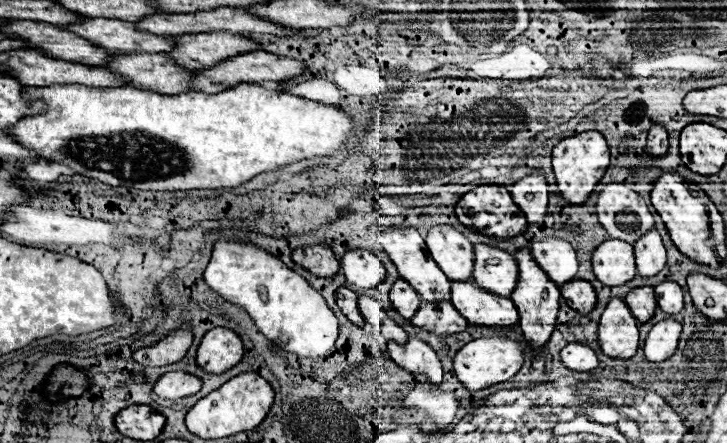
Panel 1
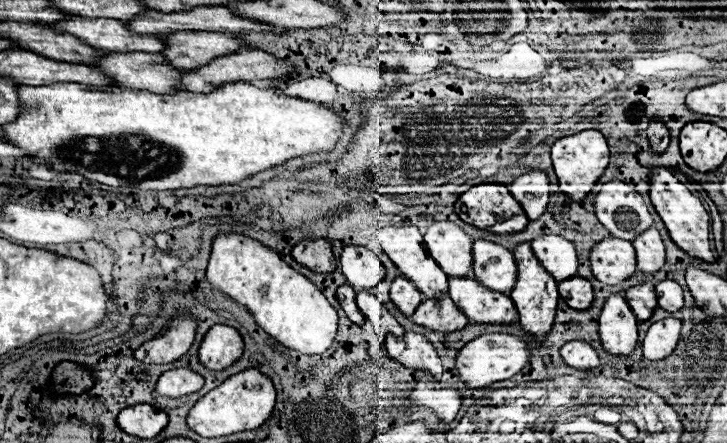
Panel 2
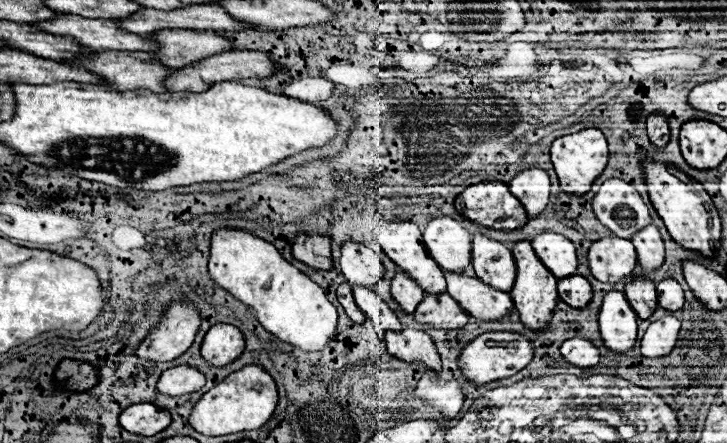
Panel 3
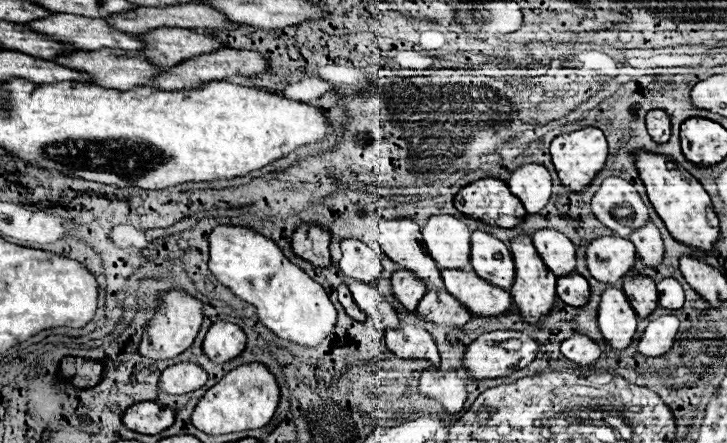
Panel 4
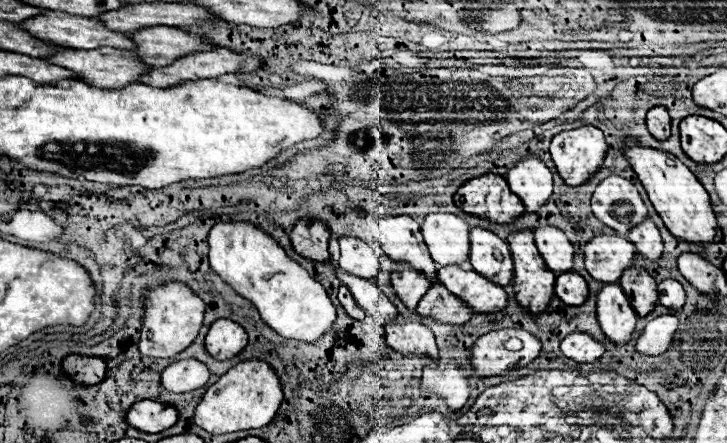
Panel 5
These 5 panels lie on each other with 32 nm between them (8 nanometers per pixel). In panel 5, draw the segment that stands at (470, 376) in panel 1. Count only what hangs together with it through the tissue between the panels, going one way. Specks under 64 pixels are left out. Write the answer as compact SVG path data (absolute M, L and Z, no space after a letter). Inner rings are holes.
M524 328L492 330L472 346L470 362L478 376L498 376L538 358L542 342Z

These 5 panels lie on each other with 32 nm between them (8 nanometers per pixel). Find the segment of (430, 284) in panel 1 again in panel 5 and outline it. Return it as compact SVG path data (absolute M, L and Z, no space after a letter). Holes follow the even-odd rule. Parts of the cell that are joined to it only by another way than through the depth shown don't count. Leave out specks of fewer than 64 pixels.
M406 214L386 216L382 218L376 240L392 260L404 260L406 264L412 264L412 268L420 268L420 272L432 276L432 284L438 284L434 262L422 240L420 224L416 220Z

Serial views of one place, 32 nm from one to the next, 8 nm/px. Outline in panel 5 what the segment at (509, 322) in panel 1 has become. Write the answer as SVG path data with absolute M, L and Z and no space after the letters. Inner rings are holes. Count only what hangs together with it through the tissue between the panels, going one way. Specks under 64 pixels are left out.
M442 266L438 268L438 280L452 294L468 300L476 312L496 312L506 306L506 290L474 270L464 270L460 266Z

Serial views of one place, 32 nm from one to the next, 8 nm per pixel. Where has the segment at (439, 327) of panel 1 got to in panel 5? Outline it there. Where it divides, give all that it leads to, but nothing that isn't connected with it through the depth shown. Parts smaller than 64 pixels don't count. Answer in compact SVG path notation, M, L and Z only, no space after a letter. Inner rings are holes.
M444 284L432 286L418 302L416 312L422 316L432 316L436 322L446 324L464 324L474 314L474 310L458 296L450 294Z

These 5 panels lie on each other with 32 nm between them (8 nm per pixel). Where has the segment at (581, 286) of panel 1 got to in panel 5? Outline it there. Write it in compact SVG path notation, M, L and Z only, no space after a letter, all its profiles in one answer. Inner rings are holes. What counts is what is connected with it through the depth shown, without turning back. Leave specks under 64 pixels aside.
M564 272L564 274L556 276L554 292L564 304L580 306L580 304L584 304L586 296L588 296L588 286L586 286L586 280L580 274Z

